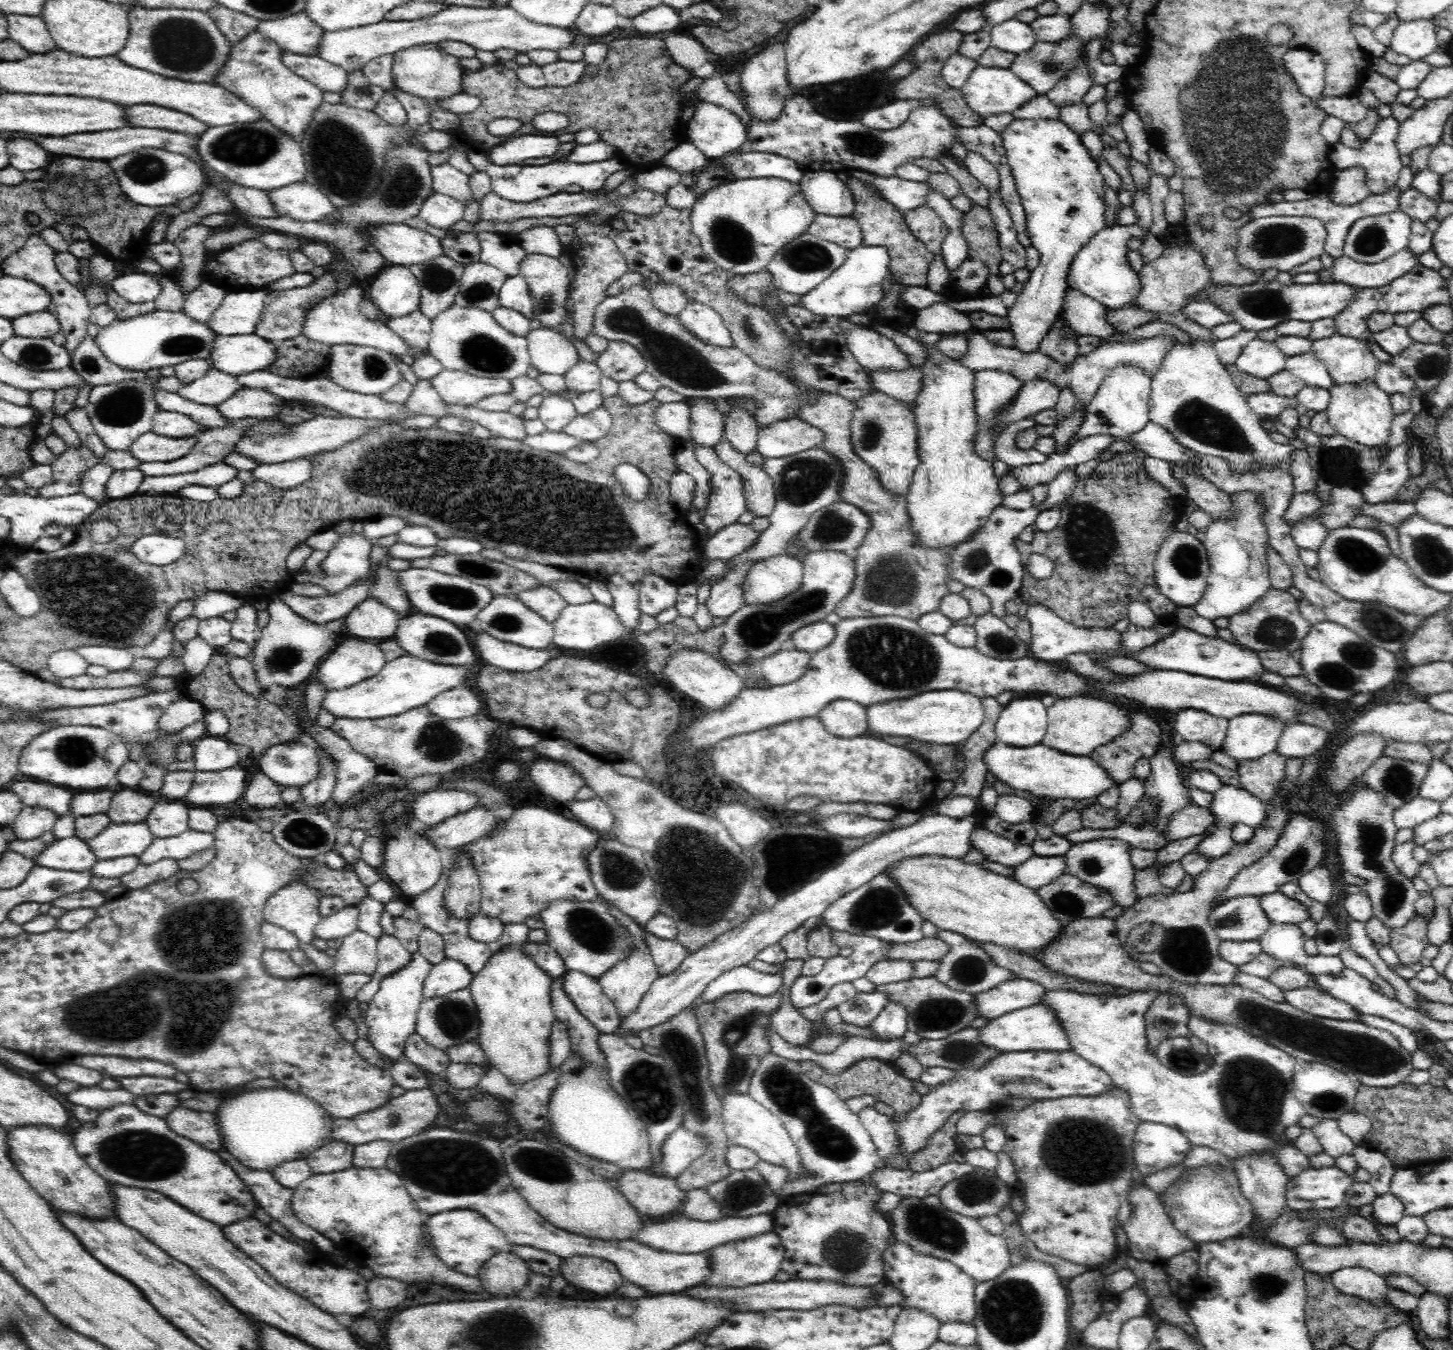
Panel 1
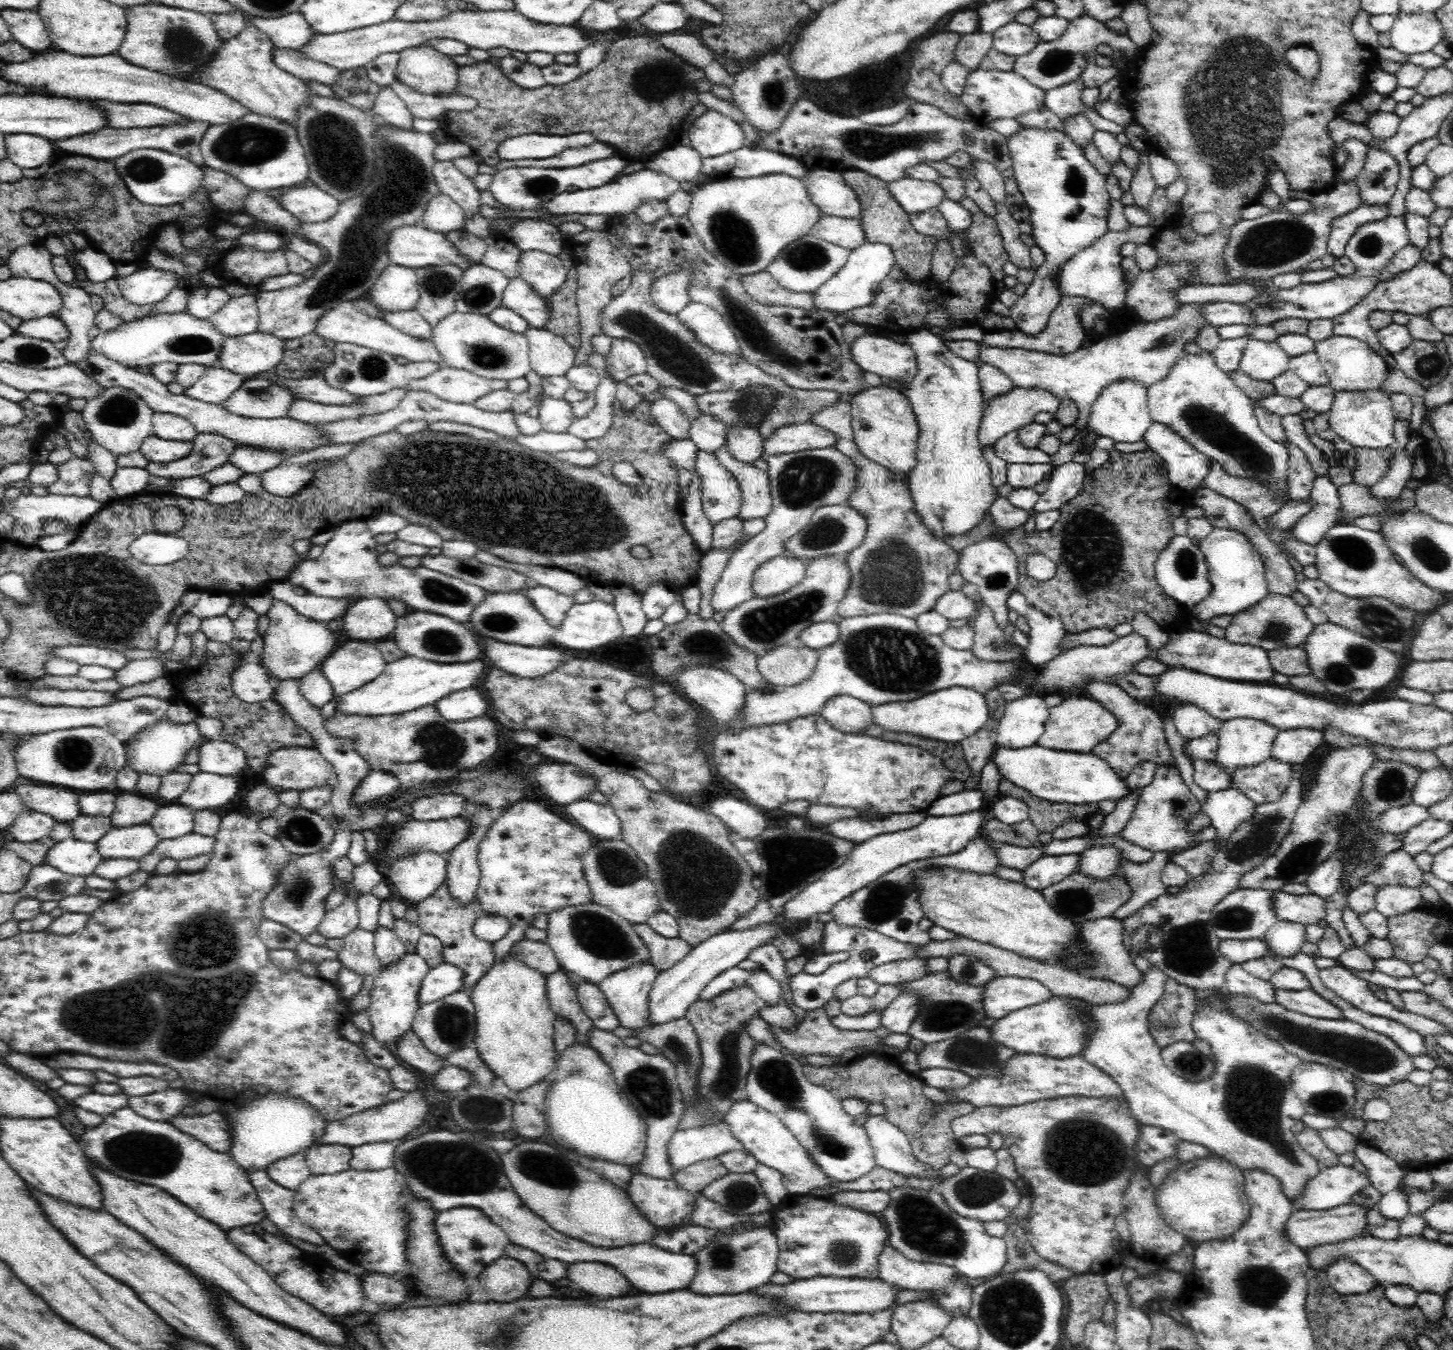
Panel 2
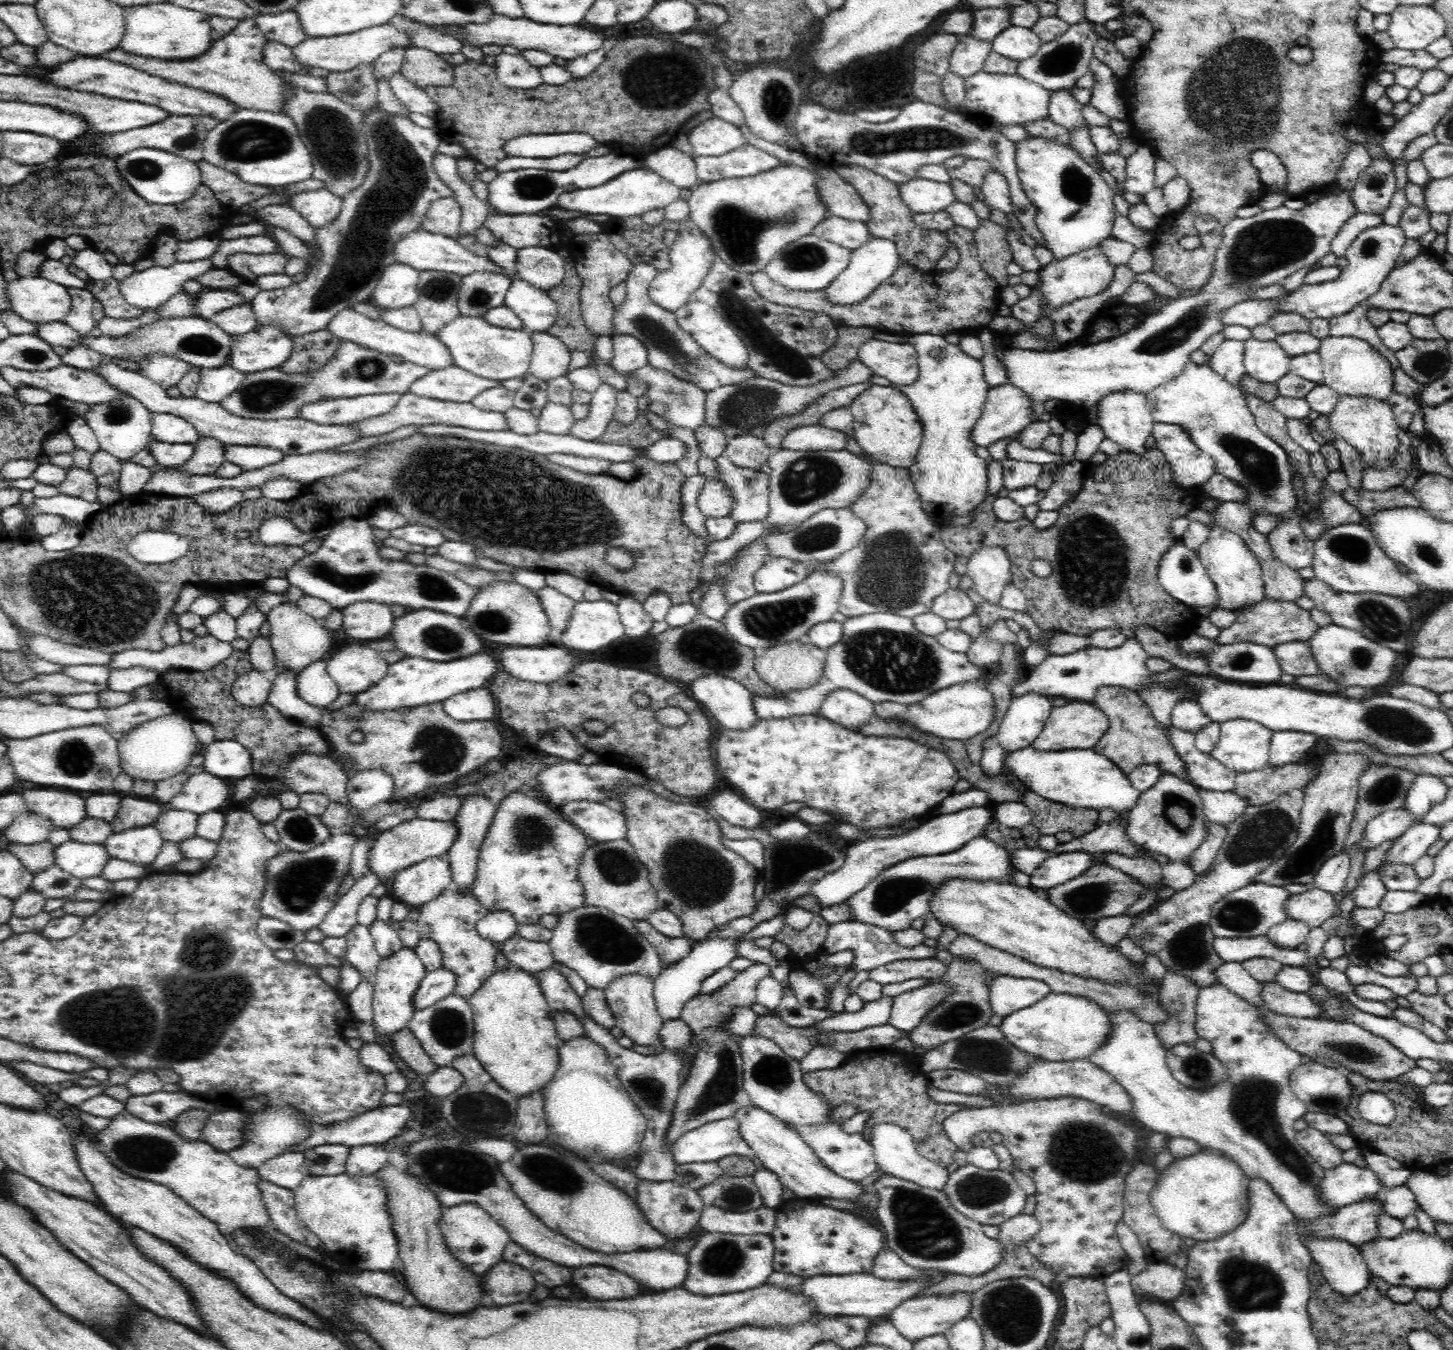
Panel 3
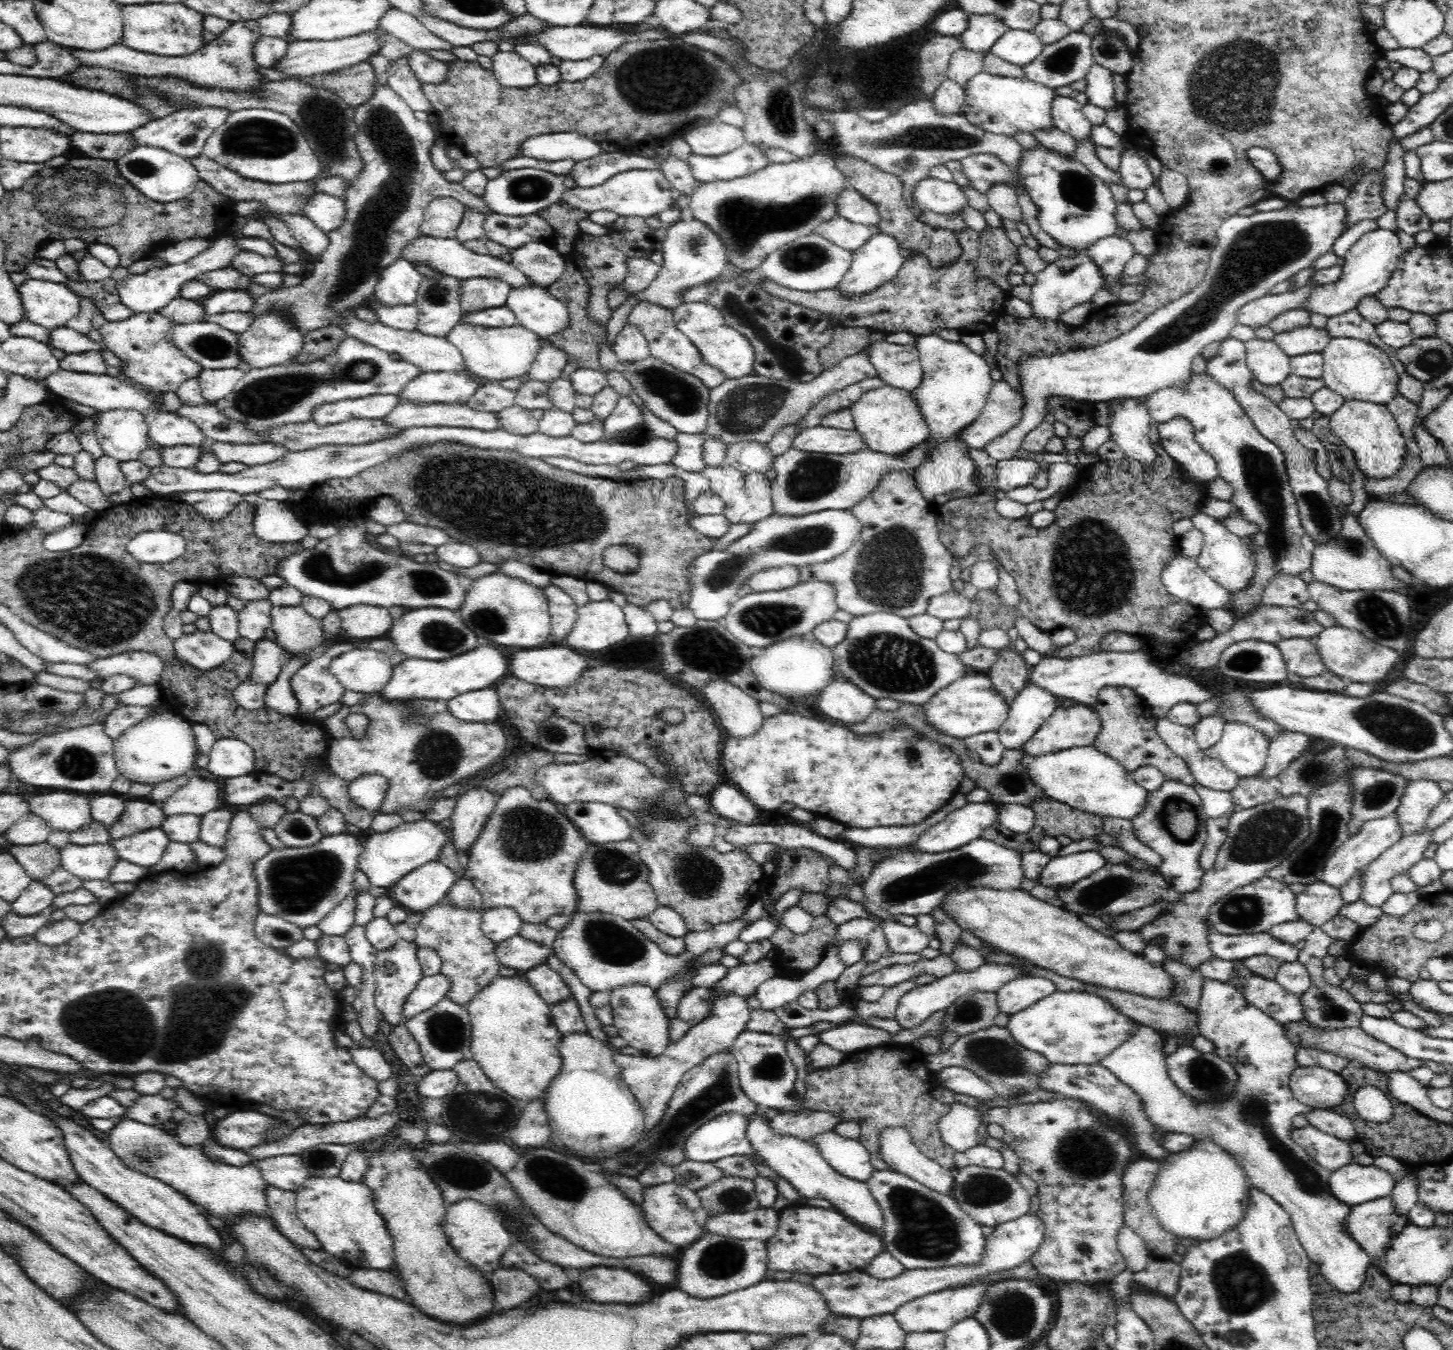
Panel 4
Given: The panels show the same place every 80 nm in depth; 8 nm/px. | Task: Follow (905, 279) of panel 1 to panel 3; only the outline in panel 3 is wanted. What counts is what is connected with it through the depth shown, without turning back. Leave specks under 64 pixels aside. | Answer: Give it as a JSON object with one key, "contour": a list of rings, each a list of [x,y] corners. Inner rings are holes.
{"contour":[[[840,164],[834,169],[848,184],[858,192],[862,201],[870,208],[870,220],[867,222],[870,234],[874,238],[886,238],[896,243],[902,263],[907,262],[920,270],[932,272],[939,258],[950,249],[956,249],[955,243],[947,237],[946,232],[925,230],[913,219],[913,213],[902,201],[898,184],[872,172],[859,164]]]}

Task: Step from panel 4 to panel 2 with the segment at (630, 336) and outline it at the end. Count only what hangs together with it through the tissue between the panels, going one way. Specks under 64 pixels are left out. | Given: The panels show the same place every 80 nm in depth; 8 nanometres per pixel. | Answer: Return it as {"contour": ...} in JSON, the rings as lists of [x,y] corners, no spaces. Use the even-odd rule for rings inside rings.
{"contour":[[[626,338],[613,339],[611,351],[605,356],[607,371],[616,382],[628,376],[646,373],[647,360],[638,344]]]}

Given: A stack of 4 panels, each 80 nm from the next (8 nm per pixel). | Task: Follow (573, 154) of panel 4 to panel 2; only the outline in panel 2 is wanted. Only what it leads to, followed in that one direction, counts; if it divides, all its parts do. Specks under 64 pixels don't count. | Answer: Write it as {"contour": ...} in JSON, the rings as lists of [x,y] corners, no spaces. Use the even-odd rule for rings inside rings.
{"contour":[[[588,132],[577,134],[550,135],[524,134],[500,143],[497,148],[502,160],[524,160],[524,158],[552,158],[568,148],[584,148],[596,142]]]}

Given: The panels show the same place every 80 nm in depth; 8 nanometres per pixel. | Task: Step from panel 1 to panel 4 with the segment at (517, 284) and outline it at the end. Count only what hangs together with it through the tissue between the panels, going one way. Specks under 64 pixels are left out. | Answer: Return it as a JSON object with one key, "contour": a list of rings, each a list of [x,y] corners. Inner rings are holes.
{"contour":[[[538,285],[511,289],[505,305],[515,314],[520,325],[534,332],[542,340],[547,340],[558,332],[564,332],[570,320],[566,305],[561,300],[554,298],[545,287]]]}

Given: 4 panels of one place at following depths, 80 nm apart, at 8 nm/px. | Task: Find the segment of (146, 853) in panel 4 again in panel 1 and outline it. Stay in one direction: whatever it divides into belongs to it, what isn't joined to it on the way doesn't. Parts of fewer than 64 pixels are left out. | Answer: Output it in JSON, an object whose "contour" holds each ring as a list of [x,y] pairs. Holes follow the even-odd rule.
{"contour":[[[146,822],[136,824],[110,823],[98,836],[87,840],[98,860],[136,856],[150,846],[154,835]]]}

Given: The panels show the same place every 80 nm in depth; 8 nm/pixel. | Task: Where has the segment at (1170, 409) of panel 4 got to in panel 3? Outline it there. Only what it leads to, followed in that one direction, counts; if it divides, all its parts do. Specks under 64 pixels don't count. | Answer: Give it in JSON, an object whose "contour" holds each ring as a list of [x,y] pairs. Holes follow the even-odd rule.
{"contour":[[[1190,361],[1181,375],[1154,388],[1145,397],[1155,423],[1183,426],[1194,444],[1213,458],[1217,472],[1244,488],[1246,494],[1240,503],[1250,509],[1252,516],[1278,519],[1272,531],[1264,535],[1274,559],[1298,572],[1311,567],[1315,542],[1306,537],[1301,527],[1303,516],[1298,510],[1288,456],[1256,426],[1244,395],[1212,371],[1209,363],[1196,365]]]}

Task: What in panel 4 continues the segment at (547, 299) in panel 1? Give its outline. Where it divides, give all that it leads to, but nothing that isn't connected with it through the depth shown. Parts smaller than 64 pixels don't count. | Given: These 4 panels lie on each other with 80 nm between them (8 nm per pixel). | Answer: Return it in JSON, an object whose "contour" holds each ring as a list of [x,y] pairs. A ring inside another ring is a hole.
{"contour":[[[527,241],[510,250],[510,262],[534,284],[554,284],[565,272],[565,255],[544,241]]]}

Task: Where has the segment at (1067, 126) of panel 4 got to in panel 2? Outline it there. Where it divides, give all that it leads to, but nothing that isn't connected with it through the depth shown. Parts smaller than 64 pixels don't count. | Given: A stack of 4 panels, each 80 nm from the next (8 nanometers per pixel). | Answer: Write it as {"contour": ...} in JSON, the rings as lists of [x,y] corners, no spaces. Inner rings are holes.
{"contour":[[[1078,79],[1072,84],[1064,84],[1064,86],[1046,91],[1045,108],[1063,122],[1078,116],[1086,109],[1081,100],[1084,88],[1086,87]]]}

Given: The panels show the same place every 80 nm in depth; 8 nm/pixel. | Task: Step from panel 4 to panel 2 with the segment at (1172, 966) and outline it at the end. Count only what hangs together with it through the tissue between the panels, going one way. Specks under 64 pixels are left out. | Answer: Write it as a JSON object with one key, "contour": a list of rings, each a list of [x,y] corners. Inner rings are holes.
{"contour":[[[1168,978],[1164,994],[1148,1016],[1150,1033],[1156,1045],[1164,1049],[1179,1041],[1193,1044],[1197,1040],[1197,1032],[1193,1028],[1196,1009],[1197,991]]]}

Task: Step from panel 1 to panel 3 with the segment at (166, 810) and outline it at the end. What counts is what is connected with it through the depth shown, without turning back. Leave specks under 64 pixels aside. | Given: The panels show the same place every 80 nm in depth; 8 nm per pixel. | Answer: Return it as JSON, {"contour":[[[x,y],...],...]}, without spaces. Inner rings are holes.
{"contour":[[[165,807],[159,815],[154,826],[164,840],[181,843],[197,835],[198,816],[194,813]]]}

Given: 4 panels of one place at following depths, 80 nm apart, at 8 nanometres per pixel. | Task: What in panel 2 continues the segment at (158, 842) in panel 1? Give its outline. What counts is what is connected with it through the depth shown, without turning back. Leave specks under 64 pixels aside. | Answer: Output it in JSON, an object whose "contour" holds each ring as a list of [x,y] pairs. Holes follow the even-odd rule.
{"contour":[[[196,832],[185,834],[172,840],[159,840],[157,847],[144,859],[139,860],[139,870],[154,873],[164,856],[175,861],[212,854],[215,838],[199,835]]]}

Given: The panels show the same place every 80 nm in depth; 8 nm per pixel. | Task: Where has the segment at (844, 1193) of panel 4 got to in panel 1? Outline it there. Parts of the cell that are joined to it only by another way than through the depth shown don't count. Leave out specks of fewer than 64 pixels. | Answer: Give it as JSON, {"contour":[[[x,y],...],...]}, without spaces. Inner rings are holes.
{"contour":[[[748,1093],[728,1094],[721,1100],[721,1105],[725,1133],[728,1139],[734,1141],[734,1145],[752,1150],[759,1157],[759,1161],[786,1169],[786,1181],[797,1181],[809,1175],[800,1161],[798,1147],[784,1128],[783,1122],[774,1113],[757,1103]]]}

